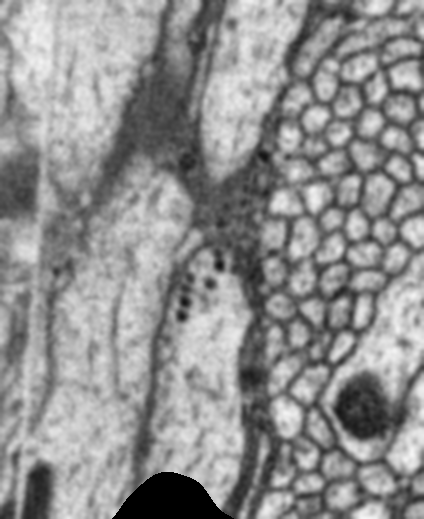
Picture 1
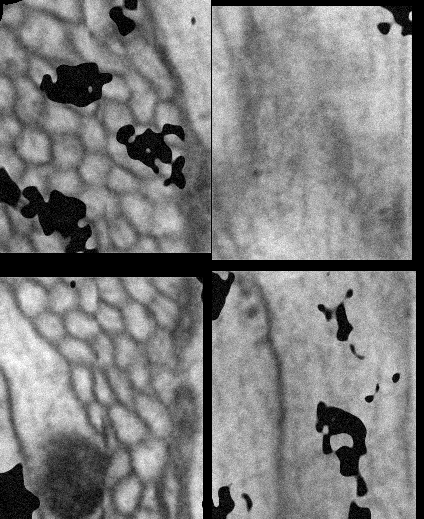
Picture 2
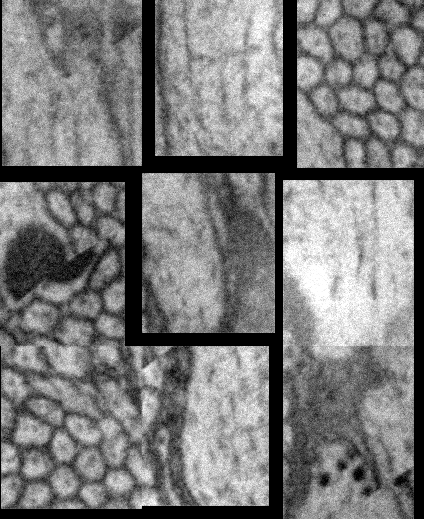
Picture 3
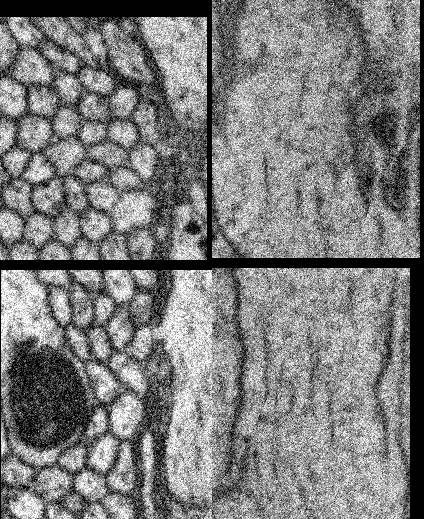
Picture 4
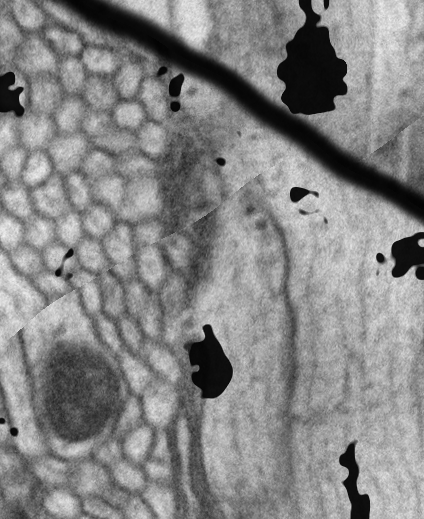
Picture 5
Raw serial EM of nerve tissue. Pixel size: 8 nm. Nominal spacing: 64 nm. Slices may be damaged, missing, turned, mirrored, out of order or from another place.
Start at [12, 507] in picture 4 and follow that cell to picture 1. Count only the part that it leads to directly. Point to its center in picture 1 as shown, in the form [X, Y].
[371, 513]

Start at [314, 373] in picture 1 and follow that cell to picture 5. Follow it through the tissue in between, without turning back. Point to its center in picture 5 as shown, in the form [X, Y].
[140, 377]

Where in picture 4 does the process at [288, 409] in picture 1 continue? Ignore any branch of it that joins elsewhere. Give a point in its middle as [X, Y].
[126, 413]

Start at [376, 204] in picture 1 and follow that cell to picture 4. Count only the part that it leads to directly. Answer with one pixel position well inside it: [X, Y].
[48, 199]

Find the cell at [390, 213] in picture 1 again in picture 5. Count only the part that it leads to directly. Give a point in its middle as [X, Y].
[15, 196]

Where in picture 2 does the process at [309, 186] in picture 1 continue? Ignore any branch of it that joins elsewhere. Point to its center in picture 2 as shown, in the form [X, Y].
[135, 208]

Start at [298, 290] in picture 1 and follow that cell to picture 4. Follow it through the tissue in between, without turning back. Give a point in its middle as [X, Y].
[119, 284]

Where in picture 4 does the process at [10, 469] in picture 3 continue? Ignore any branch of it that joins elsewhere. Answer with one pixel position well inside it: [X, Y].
[12, 98]

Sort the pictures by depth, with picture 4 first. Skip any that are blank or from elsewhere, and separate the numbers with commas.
4, 5, 2, 3, 1

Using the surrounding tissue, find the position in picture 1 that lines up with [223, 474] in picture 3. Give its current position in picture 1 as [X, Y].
[202, 469]

